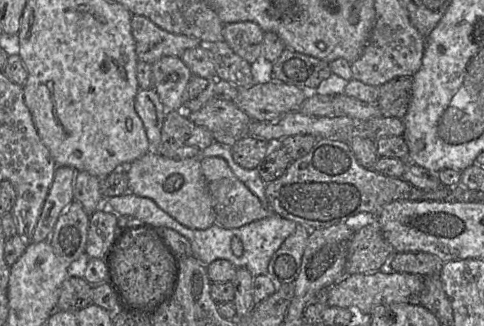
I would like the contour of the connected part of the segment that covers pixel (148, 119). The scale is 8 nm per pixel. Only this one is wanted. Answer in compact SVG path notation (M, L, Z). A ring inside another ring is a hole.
M139 89L134 99L134 108L143 122L151 152L162 143L161 128L166 108L154 89Z

